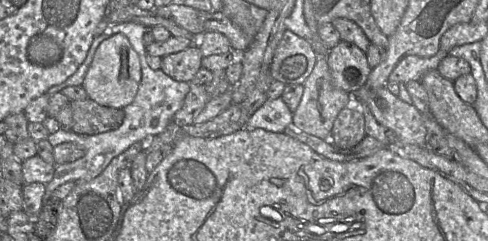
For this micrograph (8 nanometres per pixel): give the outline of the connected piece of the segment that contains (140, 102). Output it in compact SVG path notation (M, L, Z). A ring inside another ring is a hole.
M135 23L109 25L102 35L98 35L94 38L84 62L79 66L77 71L63 83L48 89L46 94L51 96L55 93L61 92L68 86L82 85L86 72L93 60L98 46L104 40L114 34L120 33L125 35L139 56L141 66L141 81L133 102L123 108L125 118L118 129L97 135L78 135L73 131L64 131L60 128L57 132L49 134L47 139L53 147L64 142L82 144L86 148L86 154L74 162L66 162L61 165L56 165L53 179L46 184L43 204L51 197L51 194L57 185L62 185L69 181L76 183L90 181L100 175L110 164L113 158L124 152L134 143L141 142L148 137L154 137L163 133L171 124L174 115L182 108L184 99L191 88L191 83L175 81L166 75L161 69L153 70L149 67L146 61L146 57L148 55L146 51L147 46L145 46L143 43L145 29L145 26ZM153 119L158 120L158 124L156 126L152 126Z

